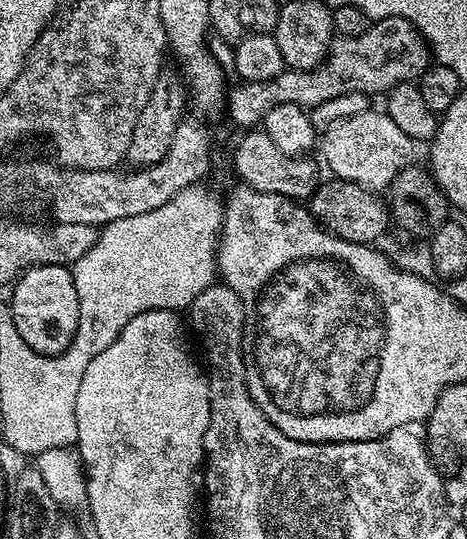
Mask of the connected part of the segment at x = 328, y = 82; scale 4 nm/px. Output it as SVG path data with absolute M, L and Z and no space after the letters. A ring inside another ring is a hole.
M387 16L381 20L372 22L364 34L357 37L344 37L337 35L328 47L326 58L317 68L311 70L286 70L278 74L278 78L266 82L237 83L237 88L227 93L226 109L228 116L236 124L241 124L241 129L248 130L259 125L264 115L274 106L279 104L293 104L305 110L311 110L322 106L322 102L330 102L330 98L338 98L341 94L354 94L362 92L373 94L380 92L387 94L394 86L419 81L420 76L427 70L430 63L430 44L424 39L422 33L414 27L409 20L401 16Z

